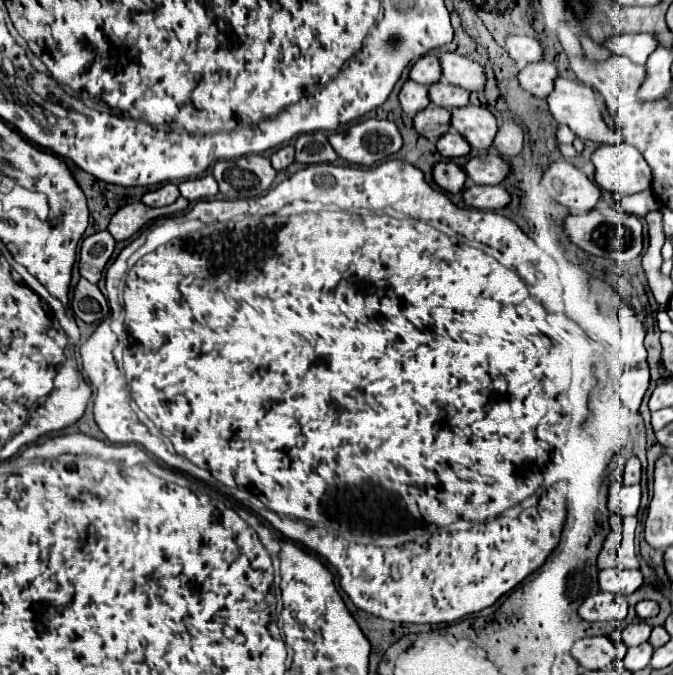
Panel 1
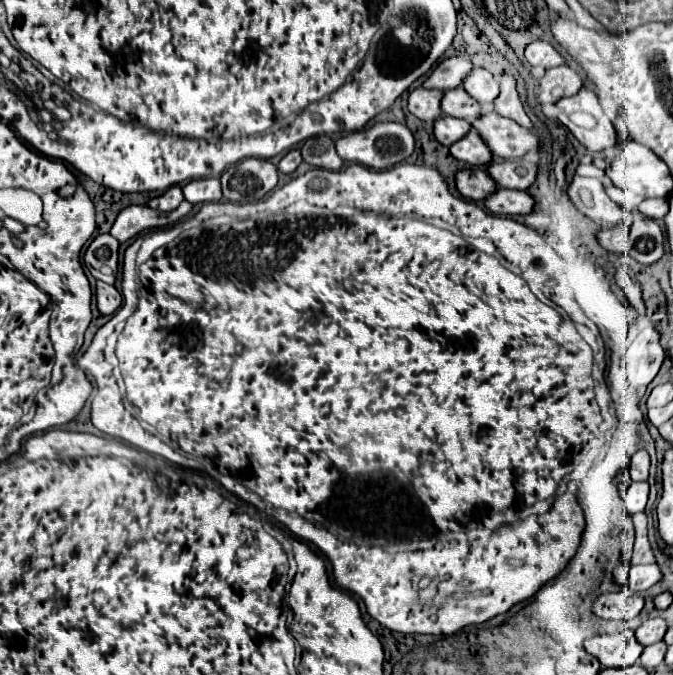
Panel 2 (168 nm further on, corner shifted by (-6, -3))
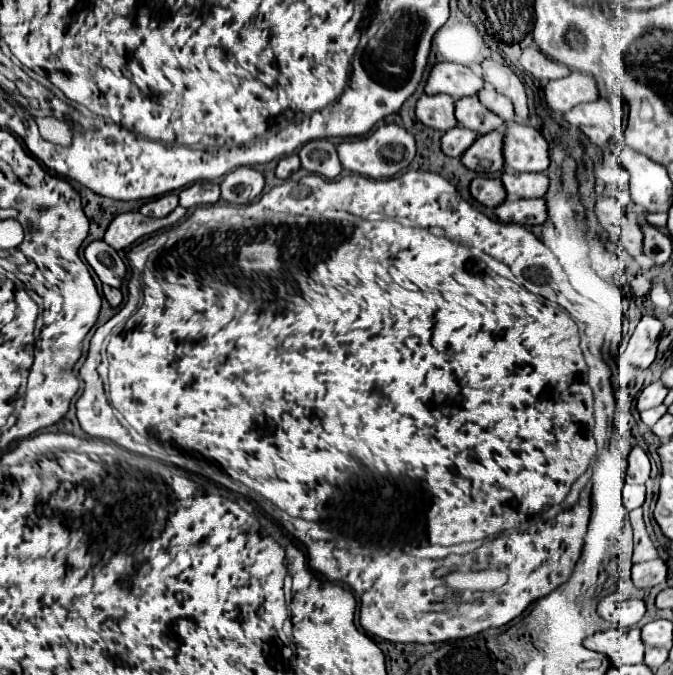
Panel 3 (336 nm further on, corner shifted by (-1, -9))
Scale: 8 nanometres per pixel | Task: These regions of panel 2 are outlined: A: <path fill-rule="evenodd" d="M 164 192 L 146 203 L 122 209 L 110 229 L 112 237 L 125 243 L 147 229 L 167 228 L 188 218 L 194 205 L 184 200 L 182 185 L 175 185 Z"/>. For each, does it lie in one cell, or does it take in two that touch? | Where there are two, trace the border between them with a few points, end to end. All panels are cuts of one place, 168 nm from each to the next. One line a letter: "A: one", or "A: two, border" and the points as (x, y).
A: two, border (183, 199), (175, 208), (168, 211), (157, 210), (145, 203)

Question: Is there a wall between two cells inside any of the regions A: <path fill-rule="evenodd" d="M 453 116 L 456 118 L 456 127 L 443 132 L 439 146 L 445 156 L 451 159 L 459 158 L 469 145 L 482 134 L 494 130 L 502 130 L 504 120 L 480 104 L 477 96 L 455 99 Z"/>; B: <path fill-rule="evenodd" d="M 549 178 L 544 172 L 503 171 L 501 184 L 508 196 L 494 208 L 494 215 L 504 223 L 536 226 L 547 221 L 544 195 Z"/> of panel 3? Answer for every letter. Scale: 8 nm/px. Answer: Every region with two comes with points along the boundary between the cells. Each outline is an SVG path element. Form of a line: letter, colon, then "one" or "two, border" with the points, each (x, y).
A: two, border (456, 124), (466, 126), (479, 135)
B: two, border (508, 197), (525, 197), (542, 198)

